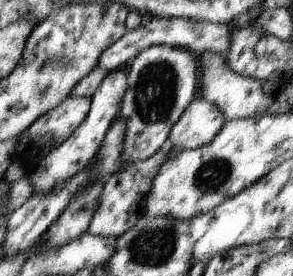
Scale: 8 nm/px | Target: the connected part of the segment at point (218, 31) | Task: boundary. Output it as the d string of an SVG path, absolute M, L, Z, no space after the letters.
M148 17L140 28L128 31L126 36L120 38L118 42L115 42L106 52L102 53L97 67L110 71L127 68L128 63L131 63L136 56L142 54L144 50L152 48L152 46L185 48L186 50L195 50L196 54L202 54L202 50L204 50L204 52L222 54L226 59L231 42L232 28L228 23L193 21L182 17L162 19Z

